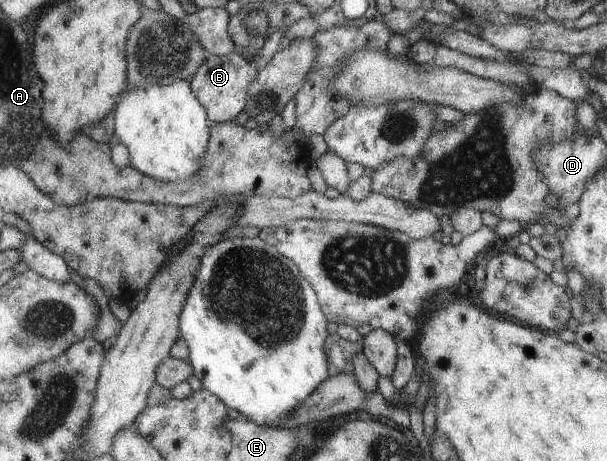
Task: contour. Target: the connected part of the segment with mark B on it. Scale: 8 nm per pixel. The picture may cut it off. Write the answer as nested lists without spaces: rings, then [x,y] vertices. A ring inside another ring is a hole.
[[[236,52],[225,56],[209,55],[190,80],[195,98],[208,112],[208,121],[218,124],[235,120],[237,114],[247,105],[247,88],[257,73],[252,63]]]

